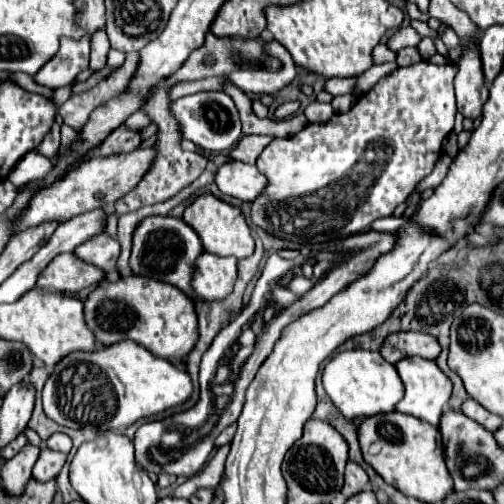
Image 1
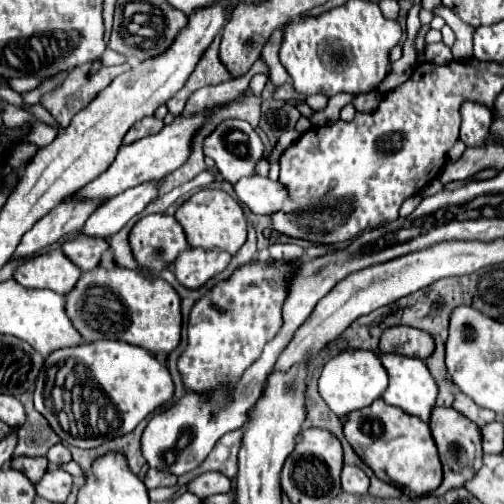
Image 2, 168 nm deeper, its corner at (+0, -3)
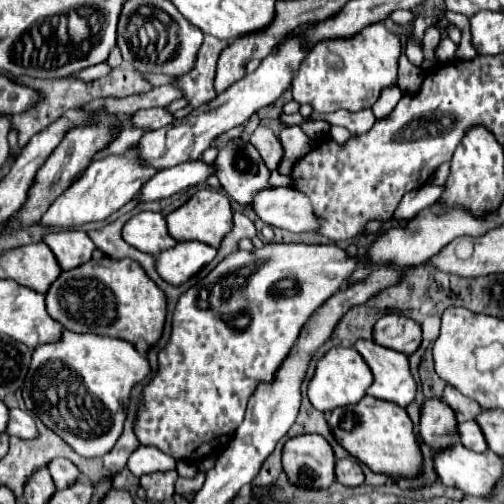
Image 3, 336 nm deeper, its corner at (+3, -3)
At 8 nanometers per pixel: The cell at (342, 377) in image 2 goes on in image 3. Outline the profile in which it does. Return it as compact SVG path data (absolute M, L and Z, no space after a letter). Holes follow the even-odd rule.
M333 347L317 361L315 375L307 383L307 397L315 409L327 413L335 407L345 407L345 405L357 403L365 395L365 391L371 383L373 383L373 375L371 375L367 363L363 361L363 357L355 349Z

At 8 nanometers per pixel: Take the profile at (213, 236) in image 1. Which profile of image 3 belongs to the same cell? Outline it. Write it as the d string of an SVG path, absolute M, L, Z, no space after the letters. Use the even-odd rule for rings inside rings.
M201 189L185 205L171 211L165 217L165 221L169 227L169 235L175 241L201 241L217 249L221 245L221 239L233 227L233 211L229 205L229 197L225 193L215 191L215 189Z

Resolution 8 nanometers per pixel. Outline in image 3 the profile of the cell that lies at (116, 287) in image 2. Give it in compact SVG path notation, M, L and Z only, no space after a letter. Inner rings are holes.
M91 259L81 267L61 271L45 293L45 307L69 331L107 335L129 343L143 339L153 345L165 325L165 295L133 259Z

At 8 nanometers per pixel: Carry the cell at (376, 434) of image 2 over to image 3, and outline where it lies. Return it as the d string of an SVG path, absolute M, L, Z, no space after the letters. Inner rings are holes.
M365 395L359 403L349 407L337 407L327 419L335 439L345 447L355 459L365 463L375 473L385 473L391 477L415 475L421 469L419 441L413 431L413 423L403 407L397 403L385 403Z

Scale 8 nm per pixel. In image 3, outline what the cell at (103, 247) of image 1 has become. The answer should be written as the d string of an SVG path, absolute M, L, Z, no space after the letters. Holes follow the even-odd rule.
M65 229L57 233L47 233L43 237L43 243L49 245L49 249L53 251L63 271L69 271L71 267L79 267L87 263L95 251L93 241L81 229Z

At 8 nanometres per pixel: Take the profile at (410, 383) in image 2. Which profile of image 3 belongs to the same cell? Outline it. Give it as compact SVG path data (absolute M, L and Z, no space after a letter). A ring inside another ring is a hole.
M359 339L353 349L363 355L373 373L373 385L367 395L407 407L417 393L417 383L411 377L407 355L385 349L373 341Z

